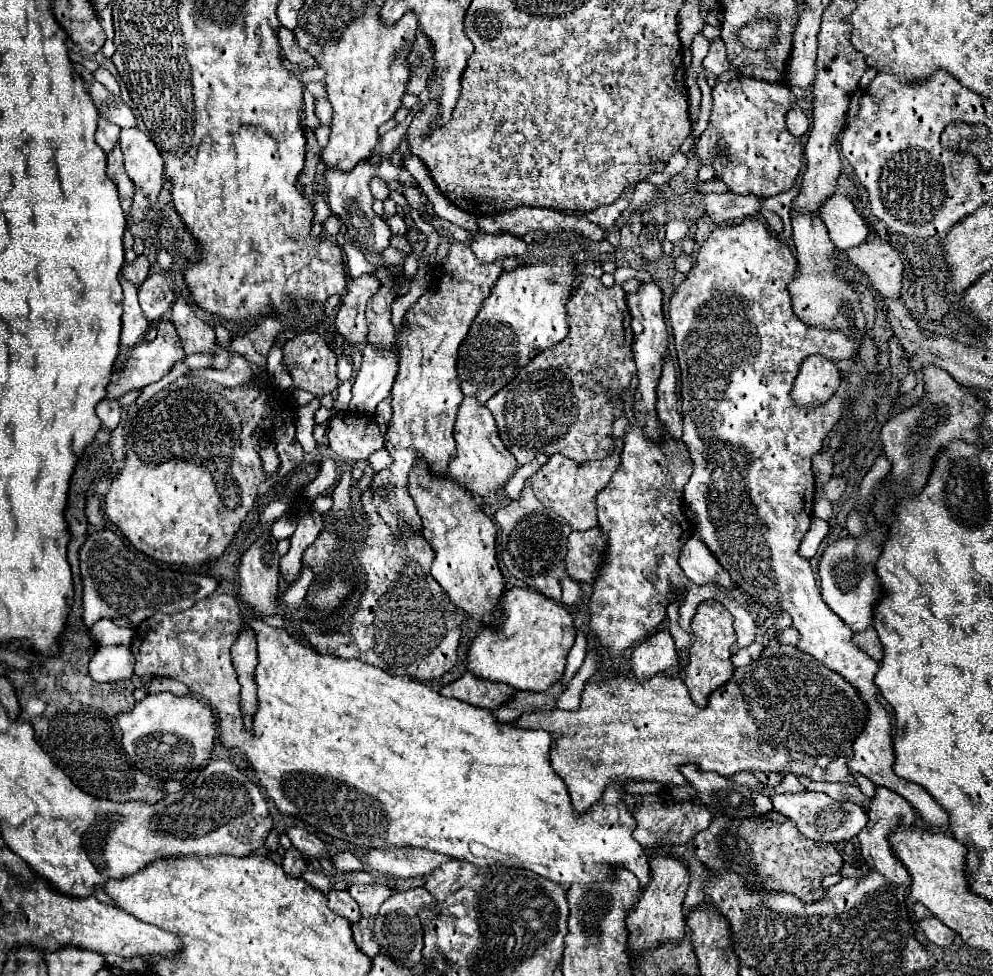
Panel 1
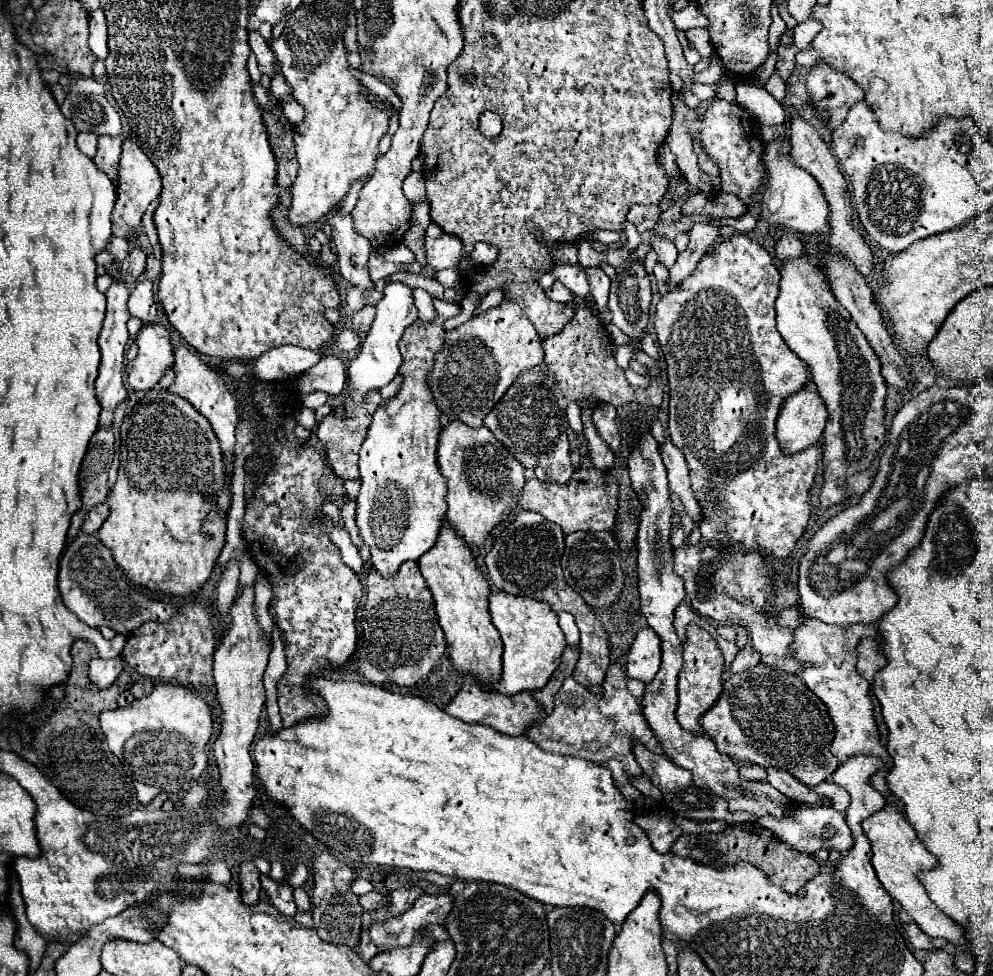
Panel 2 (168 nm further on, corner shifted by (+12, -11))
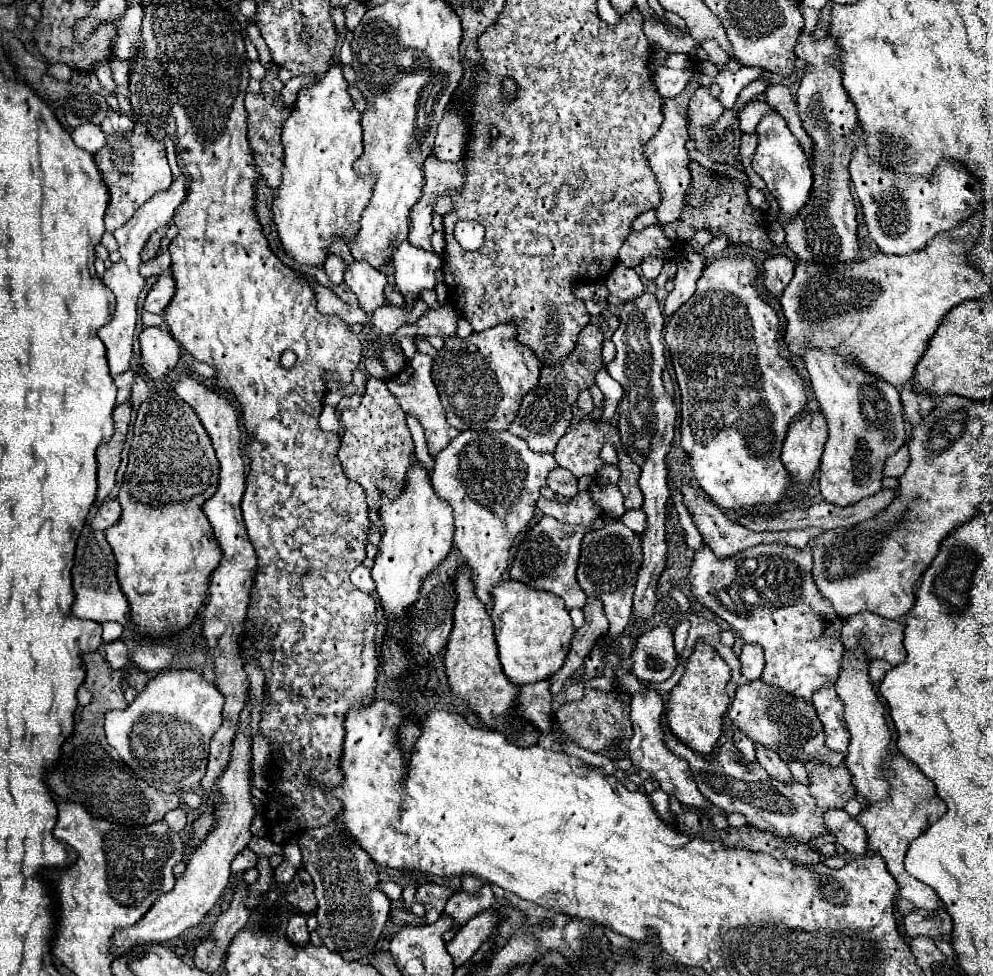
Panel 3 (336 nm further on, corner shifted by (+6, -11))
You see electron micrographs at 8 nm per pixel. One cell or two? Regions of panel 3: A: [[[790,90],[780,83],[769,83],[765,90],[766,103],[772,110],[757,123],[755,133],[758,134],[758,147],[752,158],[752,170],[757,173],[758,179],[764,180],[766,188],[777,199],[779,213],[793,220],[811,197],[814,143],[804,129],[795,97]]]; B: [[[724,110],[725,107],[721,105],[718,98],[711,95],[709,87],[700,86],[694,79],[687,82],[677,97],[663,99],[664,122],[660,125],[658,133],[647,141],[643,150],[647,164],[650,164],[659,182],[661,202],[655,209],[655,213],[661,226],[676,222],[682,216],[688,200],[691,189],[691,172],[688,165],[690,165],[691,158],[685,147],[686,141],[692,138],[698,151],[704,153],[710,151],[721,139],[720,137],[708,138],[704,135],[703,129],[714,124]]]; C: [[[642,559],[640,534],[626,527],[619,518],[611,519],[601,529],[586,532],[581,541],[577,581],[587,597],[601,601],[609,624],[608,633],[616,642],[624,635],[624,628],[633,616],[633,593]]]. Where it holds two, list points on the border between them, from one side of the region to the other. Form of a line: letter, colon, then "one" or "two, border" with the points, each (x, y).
A: two, border (772, 109), (783, 118), (803, 153), (810, 160)
B: two, border (700, 86), (689, 96), (687, 104), (686, 132), (689, 137)
C: one

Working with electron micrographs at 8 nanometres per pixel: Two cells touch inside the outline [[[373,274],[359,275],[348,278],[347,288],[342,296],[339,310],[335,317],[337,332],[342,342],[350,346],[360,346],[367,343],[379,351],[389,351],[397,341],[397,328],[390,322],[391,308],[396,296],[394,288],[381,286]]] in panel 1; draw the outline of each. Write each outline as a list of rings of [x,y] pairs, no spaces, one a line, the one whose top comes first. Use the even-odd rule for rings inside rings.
[[[370,273],[348,278],[347,288],[335,317],[336,333],[340,335],[342,342],[360,347],[367,343],[369,331],[365,317],[366,305],[368,299],[379,290],[380,283]]]
[[[379,287],[376,294],[368,299],[365,317],[368,324],[367,345],[379,351],[389,351],[397,341],[397,328],[390,322],[391,308],[395,297],[394,288]]]

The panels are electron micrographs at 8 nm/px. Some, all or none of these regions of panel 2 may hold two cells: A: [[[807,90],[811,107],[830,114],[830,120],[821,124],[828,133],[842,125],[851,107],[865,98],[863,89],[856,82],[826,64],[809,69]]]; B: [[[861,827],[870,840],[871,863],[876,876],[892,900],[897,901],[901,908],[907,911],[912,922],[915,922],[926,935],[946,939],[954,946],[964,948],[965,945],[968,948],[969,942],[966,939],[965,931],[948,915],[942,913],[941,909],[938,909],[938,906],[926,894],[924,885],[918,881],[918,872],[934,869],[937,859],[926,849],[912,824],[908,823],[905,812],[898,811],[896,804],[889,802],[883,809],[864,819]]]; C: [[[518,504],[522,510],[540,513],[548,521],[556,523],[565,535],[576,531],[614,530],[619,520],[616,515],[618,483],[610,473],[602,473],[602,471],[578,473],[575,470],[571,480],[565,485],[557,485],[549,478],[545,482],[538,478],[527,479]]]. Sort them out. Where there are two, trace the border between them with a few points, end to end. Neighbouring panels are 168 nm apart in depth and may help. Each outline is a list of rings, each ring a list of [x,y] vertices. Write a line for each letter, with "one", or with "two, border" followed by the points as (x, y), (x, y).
A: one
B: one
C: one

